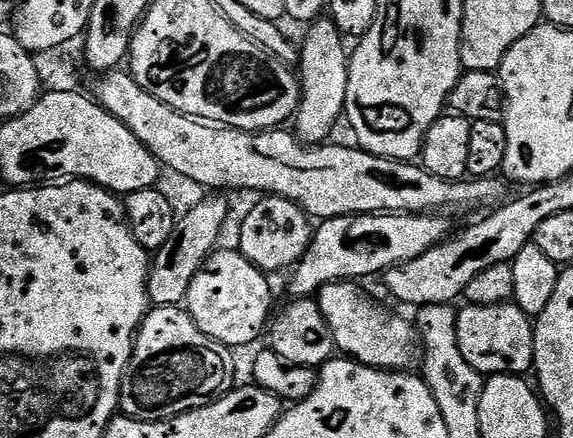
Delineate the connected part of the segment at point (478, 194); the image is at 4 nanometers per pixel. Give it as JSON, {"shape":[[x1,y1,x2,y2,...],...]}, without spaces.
{"shape":[[117,69,114,71,105,71,97,79,100,80,97,81,96,92,94,92,96,102,99,103,105,111,109,111,113,119,122,121,122,125,126,125,126,129,130,129,130,133,134,133,134,137,138,137,138,141,142,141,142,145,146,145,146,149,150,149,152,158,156,159,161,165,167,168,167,170,169,167,170,170,177,171,182,178,189,179,190,182,197,183,200,187,213,187,213,189,216,190,213,192,216,193,228,193,224,191,264,191,260,193,263,193,265,196,279,195,281,199,289,199,290,202,299,205,309,217,316,221,333,219,334,217,342,217,343,215,370,215,373,213,440,213,445,210,443,207,484,207,483,209,492,209,497,205,503,204,506,199,506,194,504,195,506,183,505,180,500,177,489,177,486,179,472,177,467,181,439,179,438,177,431,175,429,171,425,171,423,166,417,165,415,162,378,157,377,155,371,155,366,150,357,149,355,146,352,146,352,148,328,147,332,145,305,145,288,129,239,131,233,127,209,125,207,122,194,119,190,115,184,115,181,111,175,111,170,105,158,101,158,97,154,97,154,93,146,93,146,89,142,89,142,85,138,85,136,80,133,79,131,70]]}

